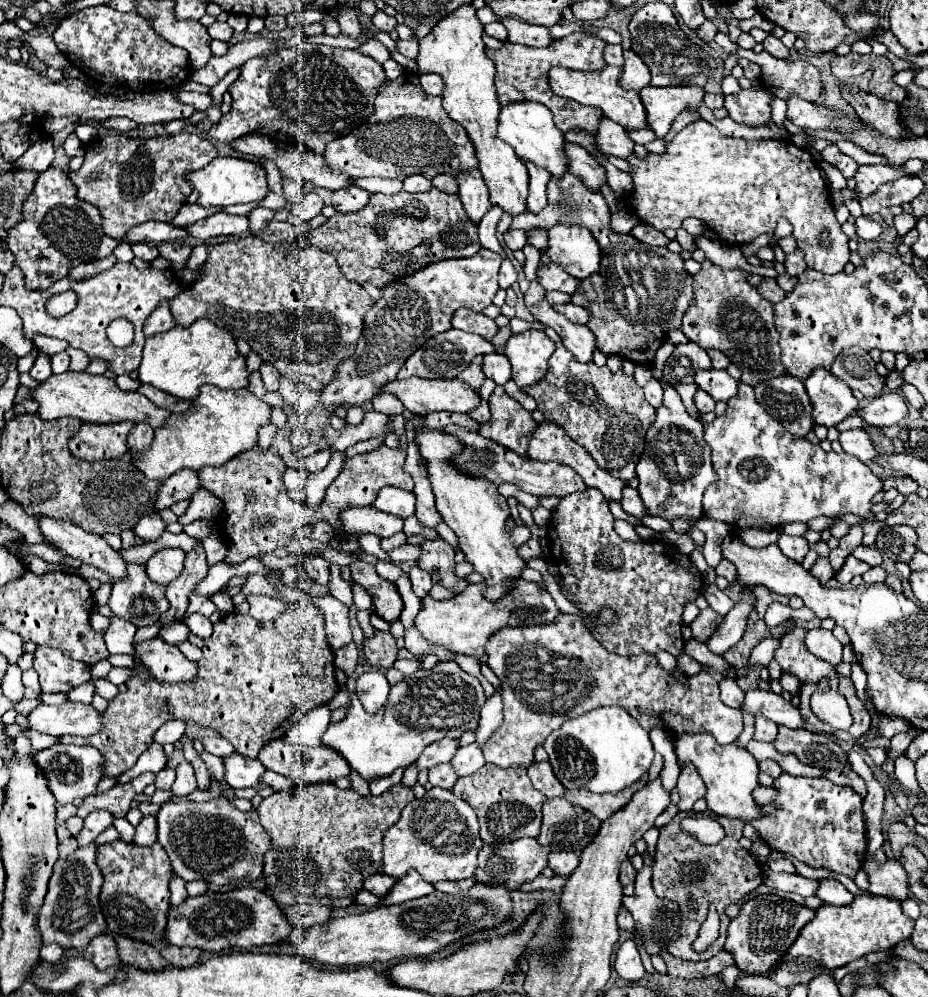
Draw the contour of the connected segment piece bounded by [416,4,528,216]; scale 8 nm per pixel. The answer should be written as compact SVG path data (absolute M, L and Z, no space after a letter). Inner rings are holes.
M472 4L460 6L456 12L440 20L440 24L436 24L436 28L432 28L432 32L420 40L420 54L416 60L418 74L434 72L444 78L444 108L452 120L456 120L468 130L468 136L476 146L476 158L480 162L478 168L490 190L490 202L516 216L526 210L528 170L524 162L516 156L516 152L512 152L512 146L504 144L504 140L498 138L496 124L500 114L500 102L494 86L496 68L486 56L482 34L484 24L478 20L476 8Z

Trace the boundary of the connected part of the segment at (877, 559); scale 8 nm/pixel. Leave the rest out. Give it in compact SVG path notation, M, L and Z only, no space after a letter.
M858 546L852 552L852 556L866 562L866 564L870 564L870 566L880 566L882 564L882 554L876 548L870 548L870 546Z

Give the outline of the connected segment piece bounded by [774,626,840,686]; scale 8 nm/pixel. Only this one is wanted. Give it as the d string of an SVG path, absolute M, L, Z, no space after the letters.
M796 626L780 640L780 648L776 650L776 662L780 664L782 672L794 674L802 684L818 684L820 680L828 680L830 686L838 686L840 674L836 664L828 664L818 656L812 656L808 648L804 648L804 636L808 634L806 628Z

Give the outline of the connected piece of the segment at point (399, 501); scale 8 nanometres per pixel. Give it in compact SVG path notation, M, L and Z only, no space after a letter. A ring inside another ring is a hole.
M382 488L374 502L374 508L380 512L388 512L400 518L408 518L414 514L414 492L406 492L400 488Z

